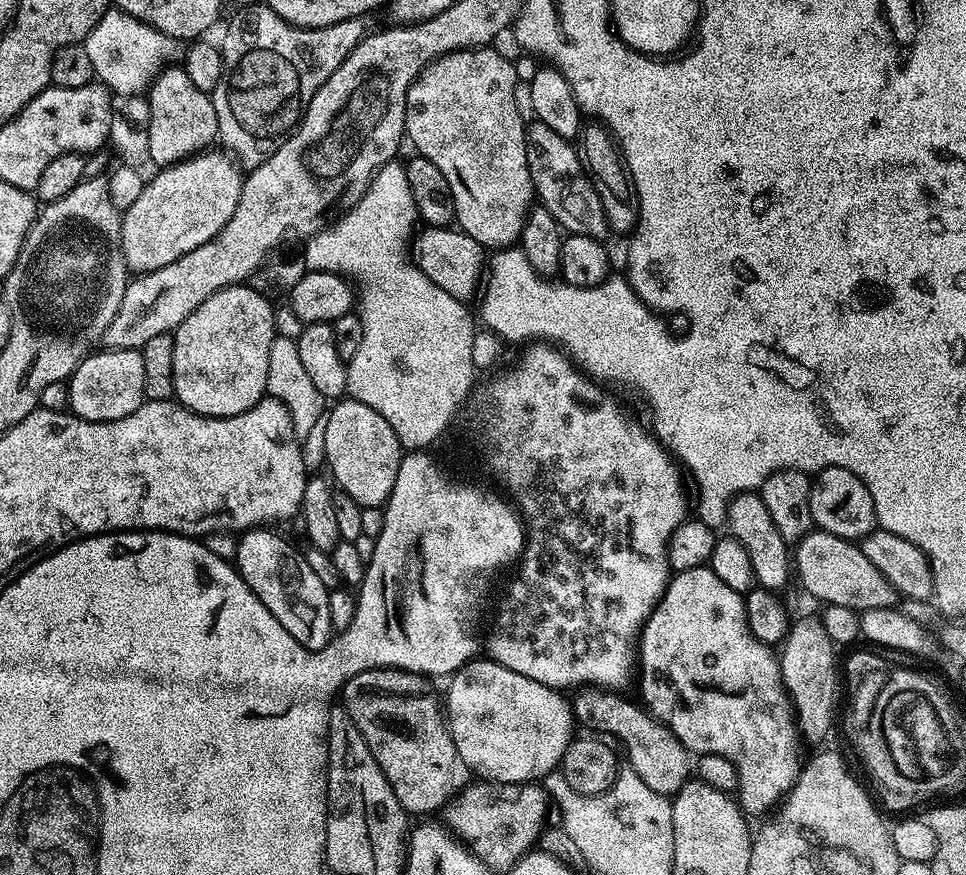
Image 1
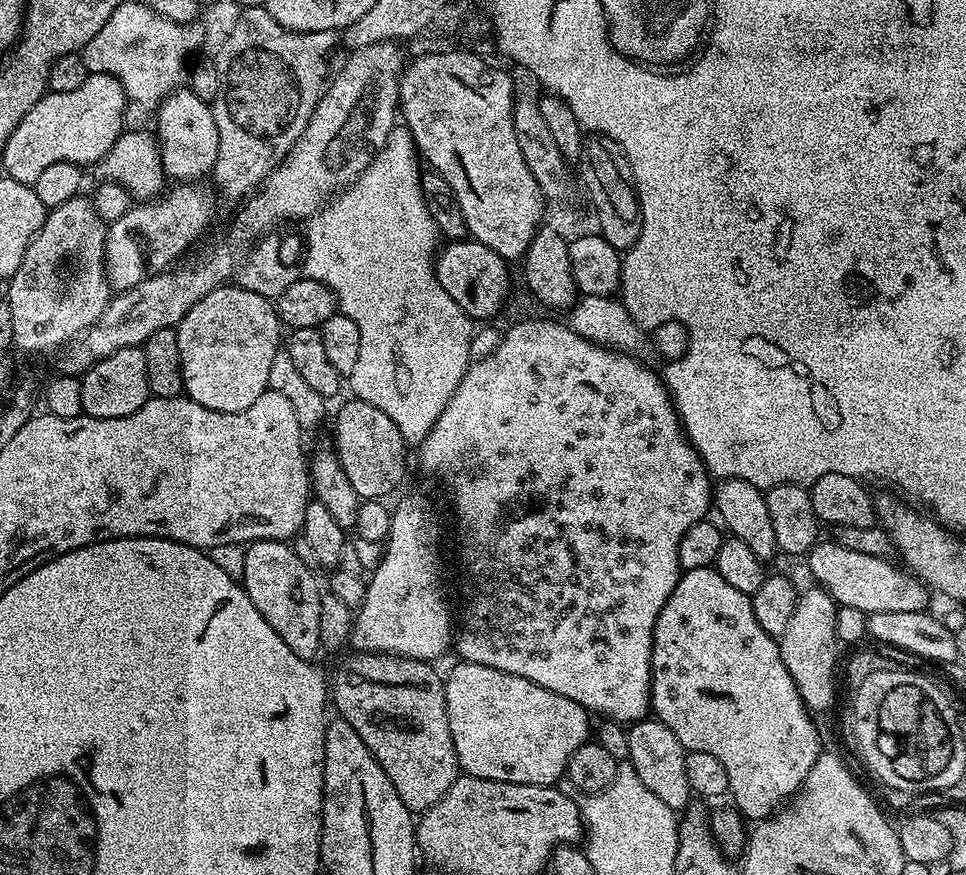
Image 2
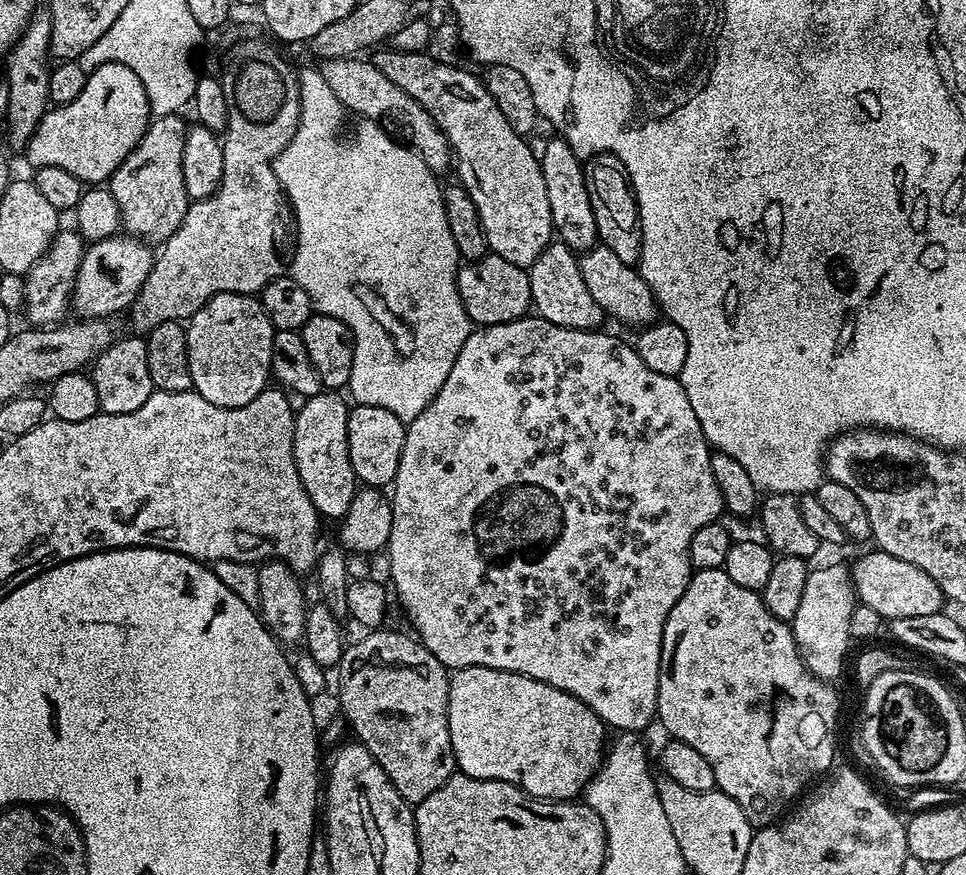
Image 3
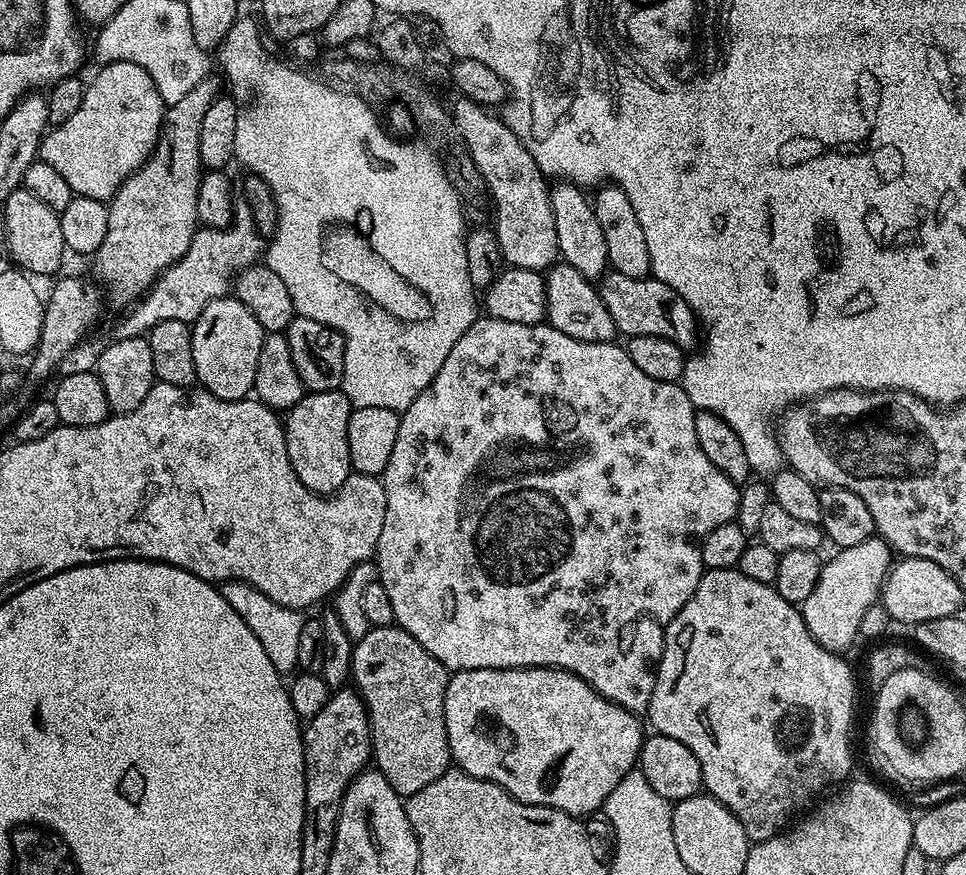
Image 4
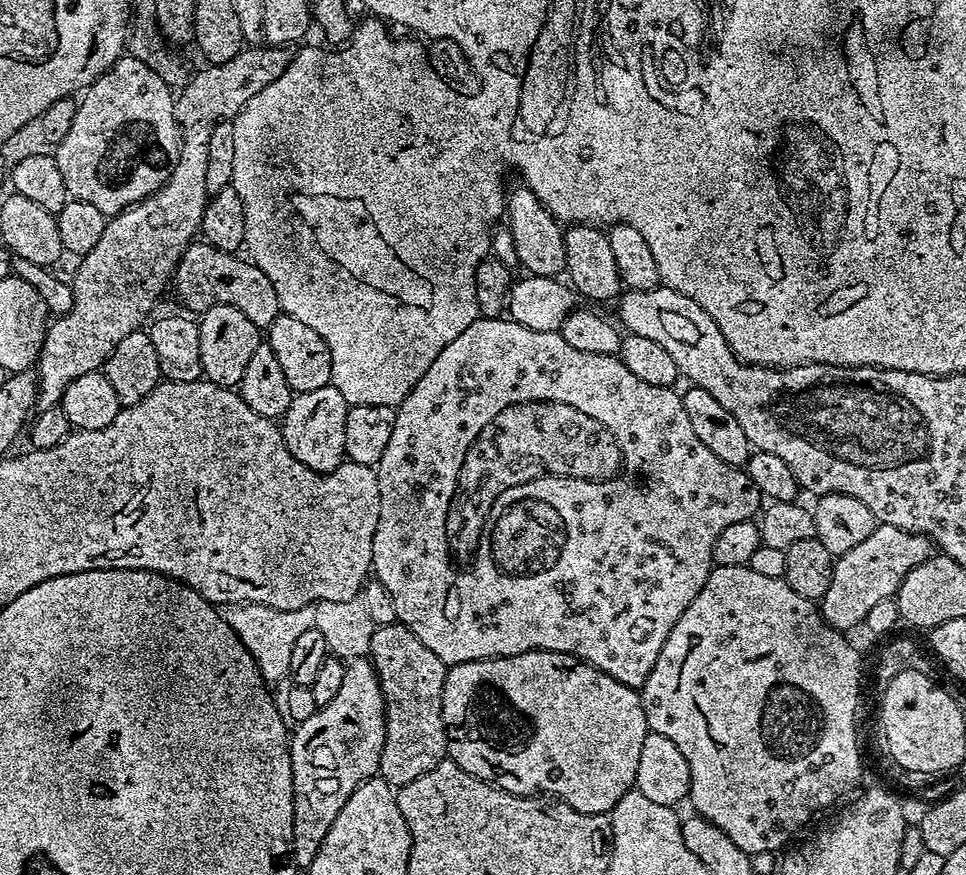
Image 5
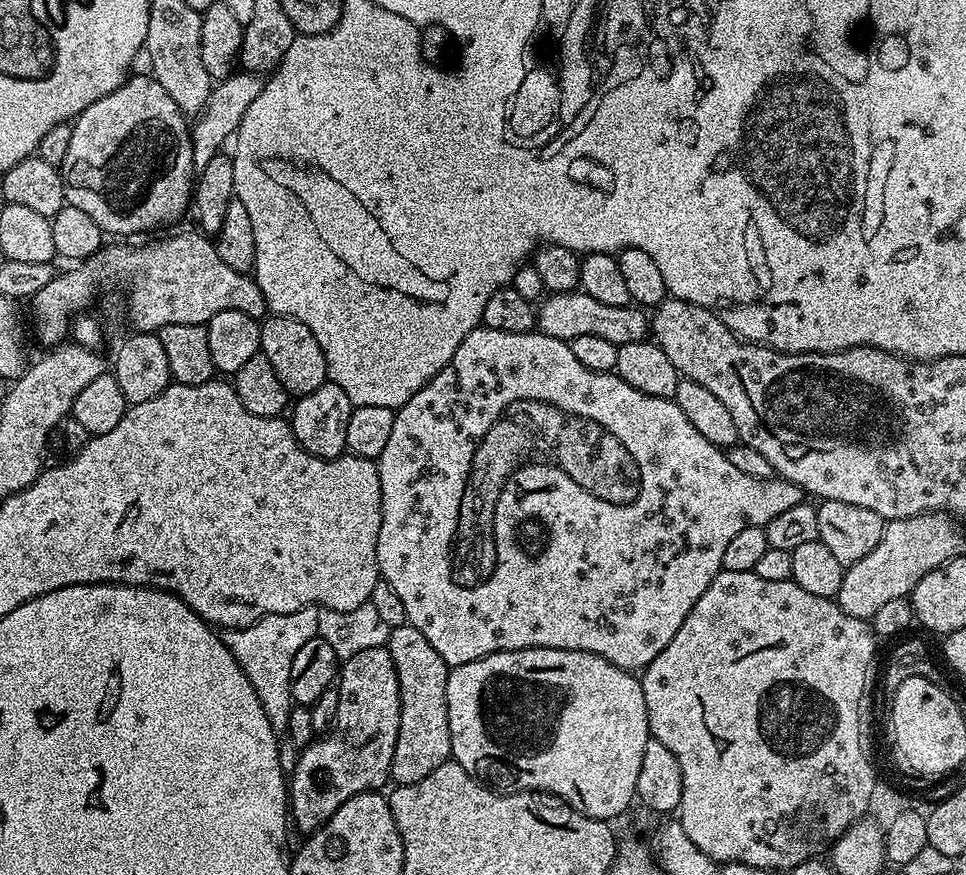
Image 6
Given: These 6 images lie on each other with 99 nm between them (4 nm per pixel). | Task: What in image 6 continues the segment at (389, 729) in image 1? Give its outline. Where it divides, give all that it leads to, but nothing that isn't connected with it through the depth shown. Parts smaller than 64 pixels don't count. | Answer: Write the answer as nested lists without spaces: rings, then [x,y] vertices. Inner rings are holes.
[[[410,623],[391,629],[387,642],[390,658],[394,658],[394,670],[400,687],[400,721],[398,742],[394,742],[391,779],[396,784],[422,782],[426,774],[434,774],[438,766],[449,763],[452,755],[450,722],[446,710],[446,682],[450,666],[426,642],[422,630]]]

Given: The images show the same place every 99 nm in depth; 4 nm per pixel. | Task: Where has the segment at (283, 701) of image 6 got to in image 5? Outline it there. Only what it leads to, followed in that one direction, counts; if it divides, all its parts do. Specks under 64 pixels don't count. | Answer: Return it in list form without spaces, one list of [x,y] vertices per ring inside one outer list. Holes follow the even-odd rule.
[[[241,604],[227,609],[228,625],[238,634],[238,638],[250,650],[262,678],[270,686],[277,686],[291,677],[291,658],[295,642],[306,631],[315,629],[315,604],[308,604],[298,610],[274,610],[261,604]]]

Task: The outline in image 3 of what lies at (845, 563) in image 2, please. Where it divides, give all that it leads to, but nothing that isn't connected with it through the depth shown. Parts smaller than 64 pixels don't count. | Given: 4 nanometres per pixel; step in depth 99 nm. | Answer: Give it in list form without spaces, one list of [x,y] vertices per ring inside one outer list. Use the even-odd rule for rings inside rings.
[[[871,550],[851,569],[852,583],[856,585],[859,603],[878,610],[885,621],[898,618],[926,618],[926,614],[944,612],[946,597],[926,570],[918,570],[918,566],[910,566],[910,562],[902,562],[902,558],[894,558],[894,554],[886,554],[879,550]]]

